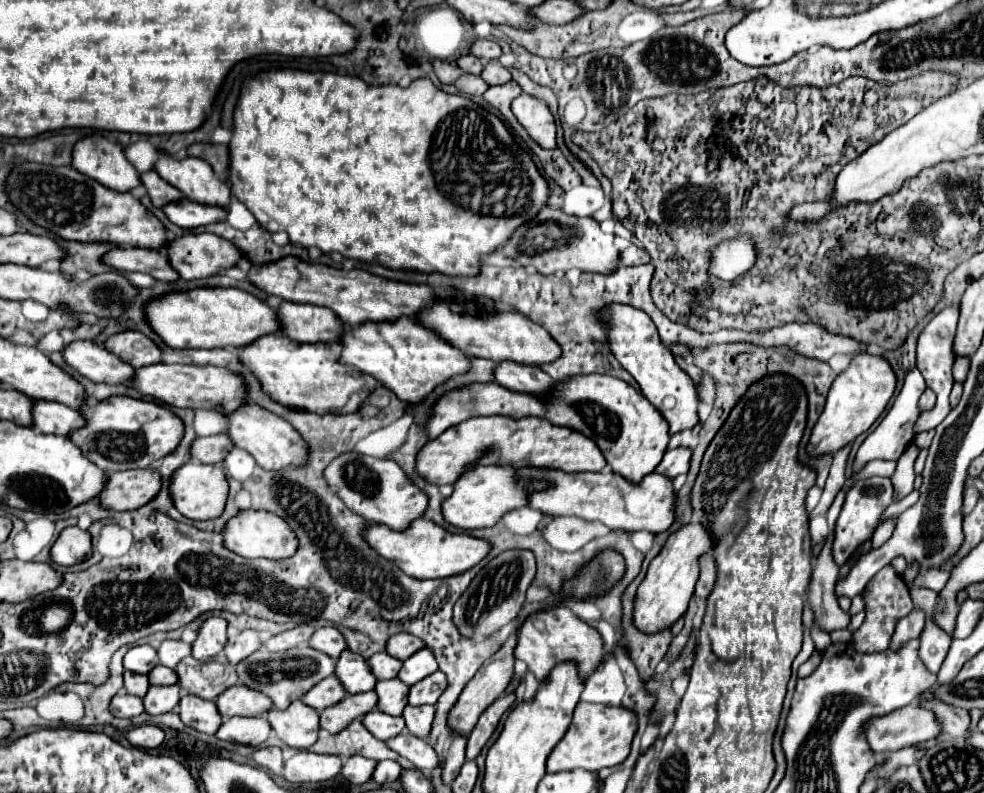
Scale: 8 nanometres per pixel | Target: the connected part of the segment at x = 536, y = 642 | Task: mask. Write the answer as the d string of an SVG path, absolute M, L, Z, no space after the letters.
M557 606L549 612L539 612L525 620L519 630L515 658L523 660L539 682L545 682L549 672L561 662L575 662L581 680L587 680L593 670L605 660L605 648L601 634L593 626L579 620L567 606Z

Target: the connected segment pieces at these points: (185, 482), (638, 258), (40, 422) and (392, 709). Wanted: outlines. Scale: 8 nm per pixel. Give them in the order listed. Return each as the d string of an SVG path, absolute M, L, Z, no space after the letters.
M187 462L171 478L171 496L173 496L175 508L189 520L203 522L203 520L219 518L225 510L225 502L229 496L227 476L221 466L205 466L197 462Z
M629 246L627 250L621 252L621 264L623 266L639 266L639 264L649 264L649 254L643 248Z
M37 400L33 406L33 428L43 434L69 436L73 430L83 426L85 418L61 402Z
M399 678L377 682L375 692L379 696L379 710L391 716L401 716L403 708L407 706L407 690L409 686L403 684Z

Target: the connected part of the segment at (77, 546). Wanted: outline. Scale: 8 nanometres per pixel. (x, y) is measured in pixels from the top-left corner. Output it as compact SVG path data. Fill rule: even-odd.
M77 526L65 528L51 548L51 560L59 566L73 566L91 556L91 534Z

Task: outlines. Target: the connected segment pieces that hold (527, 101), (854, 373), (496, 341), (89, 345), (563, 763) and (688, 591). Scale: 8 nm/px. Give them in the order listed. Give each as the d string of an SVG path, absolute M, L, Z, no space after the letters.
M521 94L513 104L513 114L517 120L529 130L531 138L541 146L541 148L557 148L557 126L555 126L555 116L551 114L549 106L533 98L529 94Z
M861 352L861 354L853 356L847 370L843 370L835 378L835 382L829 390L823 414L819 416L817 424L813 426L811 438L807 442L807 448L805 448L807 454L811 458L819 458L823 454L835 454L843 446L851 444L859 434L867 432L869 426L885 410L889 398L895 392L895 384L897 384L895 374L883 356L875 356L869 352Z
M437 298L437 302L429 310L423 310L419 320L427 328L449 340L455 348L475 358L489 358L493 362L511 360L525 366L541 366L555 362L561 354L561 348L551 338L551 334L521 312L495 310L495 314L485 314L481 318L469 314L453 314L449 310L449 298Z
M73 342L65 346L63 356L71 368L93 382L127 386L127 382L131 382L131 374L135 374L135 368L131 368L127 362L121 362L119 356L95 342Z
M579 702L569 730L547 758L547 772L575 770L575 768L599 772L601 768L617 766L627 760L635 732L637 732L637 714L633 710L625 706Z
M699 522L683 524L677 532L673 532L663 550L653 558L645 580L641 582L635 596L635 626L647 634L659 632L667 626L673 626L679 616L687 612L687 604L693 596L697 578L699 578L699 558L713 550L711 534Z

